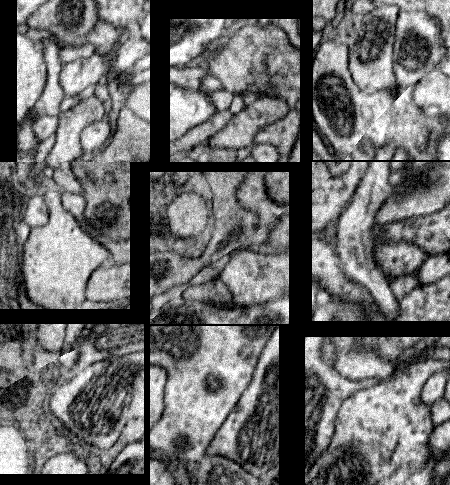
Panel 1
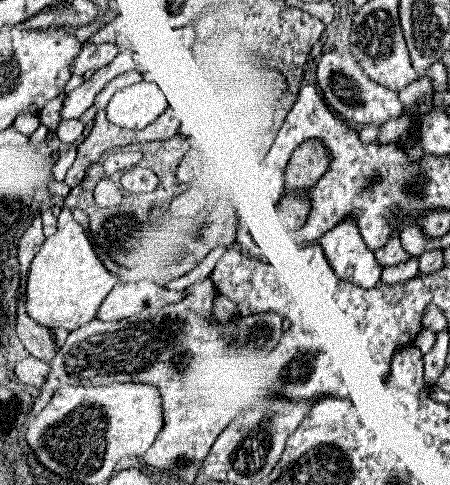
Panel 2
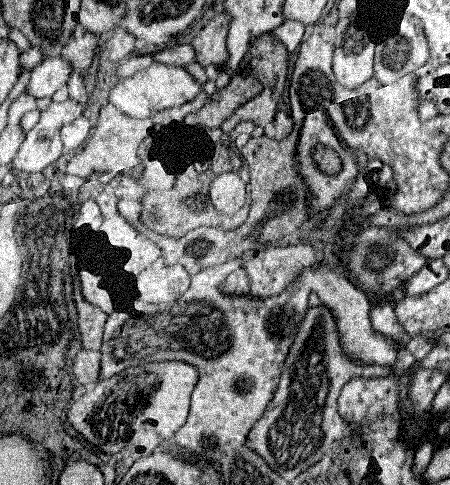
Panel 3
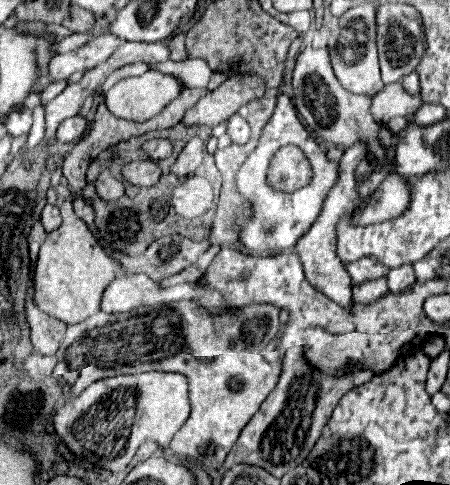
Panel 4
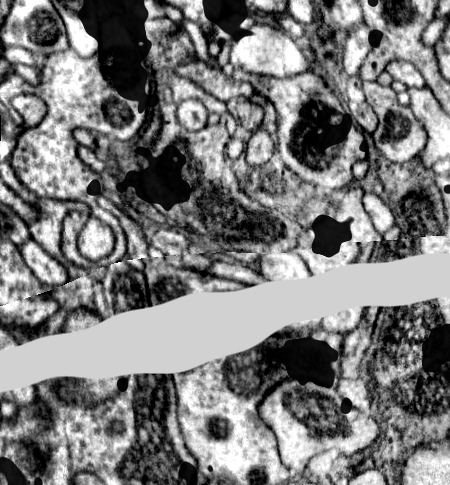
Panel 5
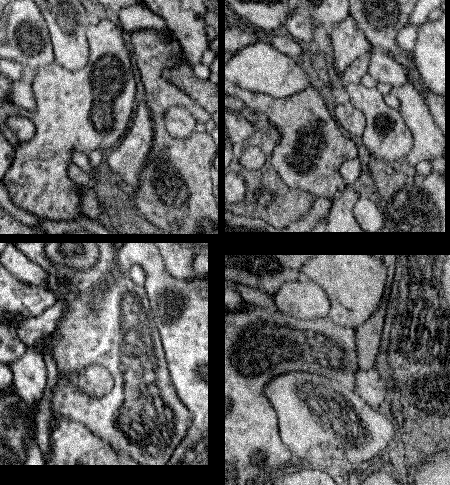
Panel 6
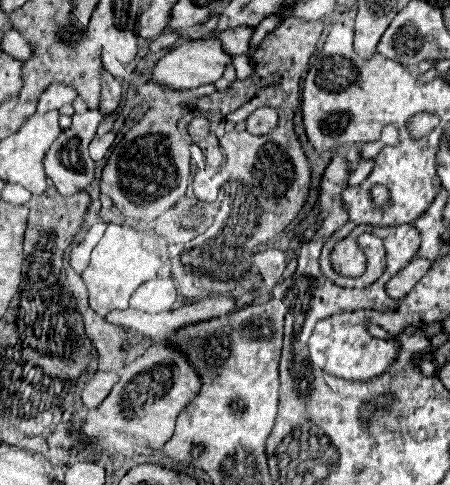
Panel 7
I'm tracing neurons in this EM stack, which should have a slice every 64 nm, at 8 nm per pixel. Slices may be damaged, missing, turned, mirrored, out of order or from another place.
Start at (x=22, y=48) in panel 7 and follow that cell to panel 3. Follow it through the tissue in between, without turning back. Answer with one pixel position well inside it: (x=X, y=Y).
(x=28, y=60)

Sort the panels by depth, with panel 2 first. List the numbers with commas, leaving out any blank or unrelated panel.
2, 4, 1, 3, 6, 5, 7

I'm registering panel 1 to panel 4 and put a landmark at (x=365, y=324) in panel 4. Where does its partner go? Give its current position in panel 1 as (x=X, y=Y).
(x=401, y=312)

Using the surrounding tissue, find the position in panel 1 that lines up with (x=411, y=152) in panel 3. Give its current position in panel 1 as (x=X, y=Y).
(x=417, y=147)

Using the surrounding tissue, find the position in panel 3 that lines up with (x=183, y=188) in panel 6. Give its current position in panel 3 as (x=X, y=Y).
(x=276, y=192)

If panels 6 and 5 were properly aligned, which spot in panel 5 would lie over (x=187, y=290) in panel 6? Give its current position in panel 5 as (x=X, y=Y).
(x=183, y=280)

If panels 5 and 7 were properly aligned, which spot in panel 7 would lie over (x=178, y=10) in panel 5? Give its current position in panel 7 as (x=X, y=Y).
(x=272, y=15)

